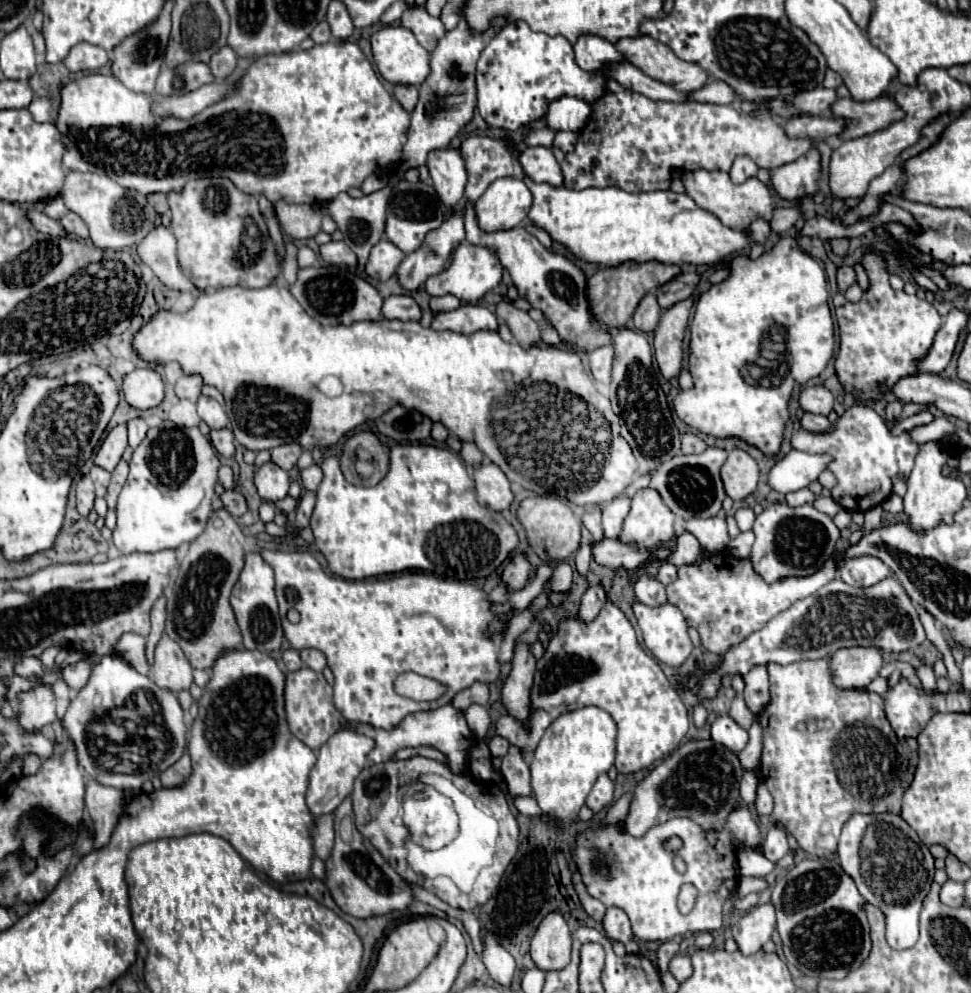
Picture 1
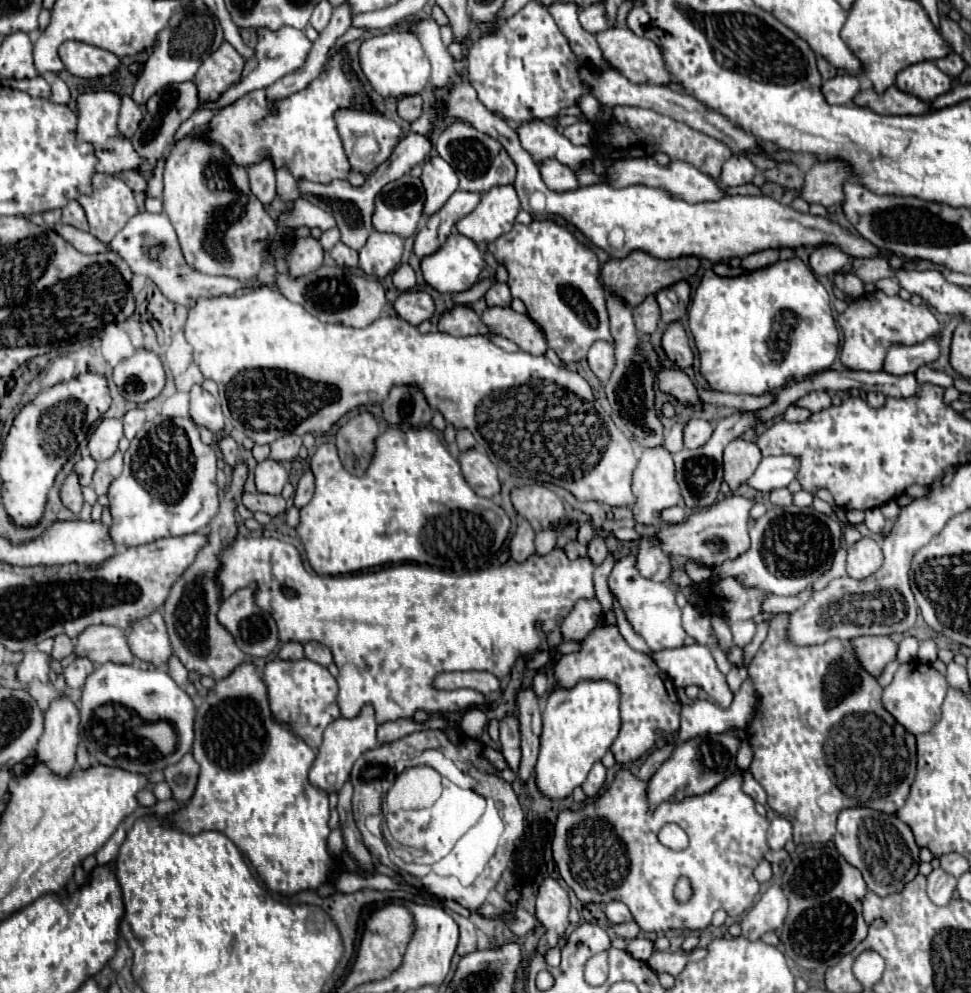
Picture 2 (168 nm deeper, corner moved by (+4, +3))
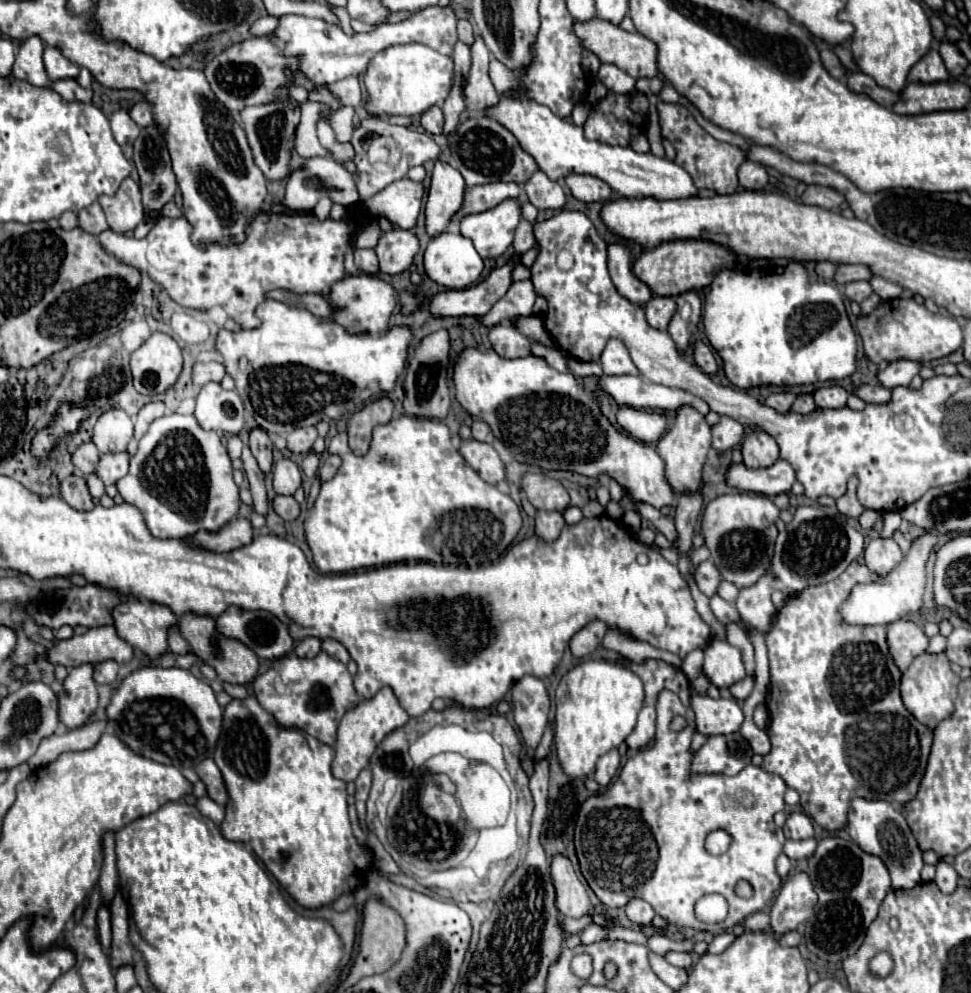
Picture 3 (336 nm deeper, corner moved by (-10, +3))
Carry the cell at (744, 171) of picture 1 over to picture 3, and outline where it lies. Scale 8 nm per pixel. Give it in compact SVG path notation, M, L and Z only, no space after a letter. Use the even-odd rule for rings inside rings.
M745 160L739 168L739 184L745 190L761 190L767 184L769 176L765 172L763 166L759 166L757 162Z

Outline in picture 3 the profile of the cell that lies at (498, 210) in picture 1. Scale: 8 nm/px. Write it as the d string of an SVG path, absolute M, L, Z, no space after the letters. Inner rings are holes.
M507 198L491 210L465 216L461 220L461 234L473 240L475 250L483 258L497 258L513 242L515 230L523 218L521 206L521 200Z

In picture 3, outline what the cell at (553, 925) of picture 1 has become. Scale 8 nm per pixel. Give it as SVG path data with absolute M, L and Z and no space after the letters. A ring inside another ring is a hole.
M557 856L551 862L551 878L555 886L555 906L559 914L581 918L589 912L589 896L583 888L583 884L577 880L573 866L567 858Z

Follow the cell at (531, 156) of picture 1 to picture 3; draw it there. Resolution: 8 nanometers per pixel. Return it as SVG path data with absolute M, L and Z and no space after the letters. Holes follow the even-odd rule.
M569 174L569 176L565 176L565 182L567 182L571 194L581 202L605 202L611 198L611 188L595 176Z

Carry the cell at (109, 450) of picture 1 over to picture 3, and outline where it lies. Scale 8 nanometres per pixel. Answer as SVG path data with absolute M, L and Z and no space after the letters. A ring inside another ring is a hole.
M109 410L101 414L95 424L93 444L99 452L125 452L129 440L133 438L133 422L123 410Z

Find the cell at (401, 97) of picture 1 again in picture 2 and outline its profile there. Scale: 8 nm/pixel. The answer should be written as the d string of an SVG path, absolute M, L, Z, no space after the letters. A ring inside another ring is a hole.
M403 96L403 98L399 98L397 106L399 106L399 116L403 120L407 120L407 122L417 120L421 116L421 112L423 112L421 96Z

